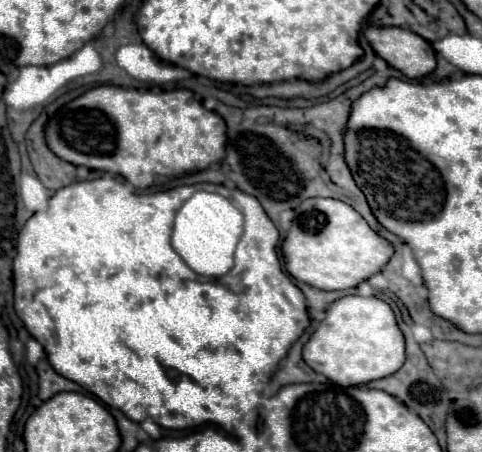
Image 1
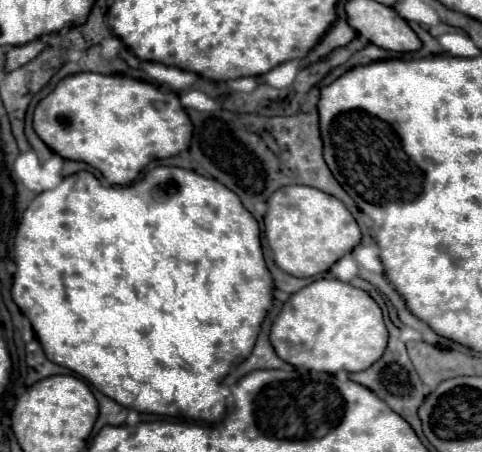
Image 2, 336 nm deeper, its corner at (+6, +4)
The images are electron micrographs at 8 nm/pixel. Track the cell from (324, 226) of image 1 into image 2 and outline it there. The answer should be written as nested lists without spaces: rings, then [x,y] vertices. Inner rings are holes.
[[[288,185],[268,199],[264,235],[276,265],[294,277],[316,277],[326,273],[340,257],[354,251],[362,241],[352,213],[336,197],[306,185]]]

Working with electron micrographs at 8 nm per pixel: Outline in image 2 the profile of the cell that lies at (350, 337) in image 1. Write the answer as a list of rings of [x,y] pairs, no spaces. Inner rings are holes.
[[[318,279],[284,303],[272,325],[270,343],[278,357],[294,367],[326,373],[356,373],[382,359],[388,345],[388,329],[382,309],[366,291],[338,279]]]

